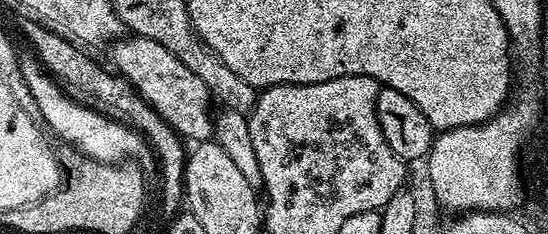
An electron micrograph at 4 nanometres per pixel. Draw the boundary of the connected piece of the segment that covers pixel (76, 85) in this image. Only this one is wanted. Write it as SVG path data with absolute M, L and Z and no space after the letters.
M26 17L22 23L22 31L26 34L26 39L31 43L33 54L37 56L39 62L45 67L45 70L53 76L55 82L61 86L67 95L73 98L76 102L82 103L86 107L90 107L94 111L98 111L102 115L106 115L110 119L118 120L125 123L127 127L131 127L138 131L143 136L146 142L153 150L156 156L156 162L162 166L162 203L168 210L177 212L179 210L178 202L181 204L184 199L184 176L186 173L186 160L188 154L183 146L183 138L178 132L173 131L170 126L160 117L160 113L156 113L156 109L150 107L149 101L143 99L134 86L123 79L120 75L111 71L105 71L96 60L93 59L93 54L87 53L79 44L71 43L69 39L60 37L56 33L52 33L43 24L39 23L33 17Z

